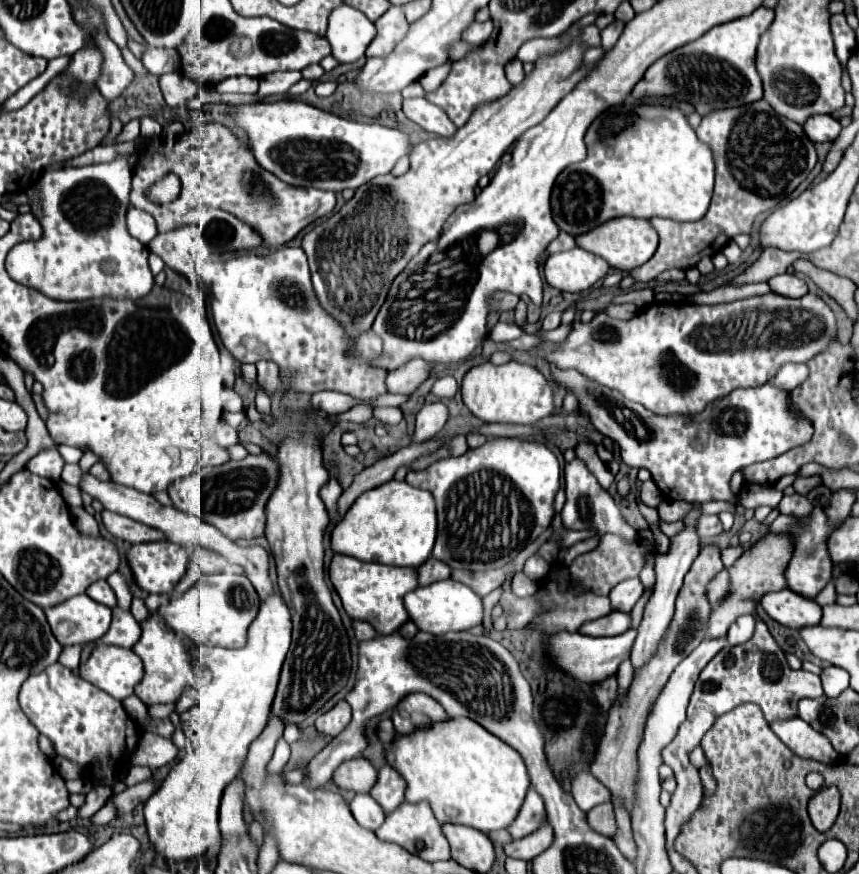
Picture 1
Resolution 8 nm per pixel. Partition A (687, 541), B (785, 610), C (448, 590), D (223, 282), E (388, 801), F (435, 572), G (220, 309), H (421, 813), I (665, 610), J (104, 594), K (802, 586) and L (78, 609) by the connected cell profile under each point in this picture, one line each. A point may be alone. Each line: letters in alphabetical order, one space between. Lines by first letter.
A I
B
C
D G
E
F
H
J
K
L

